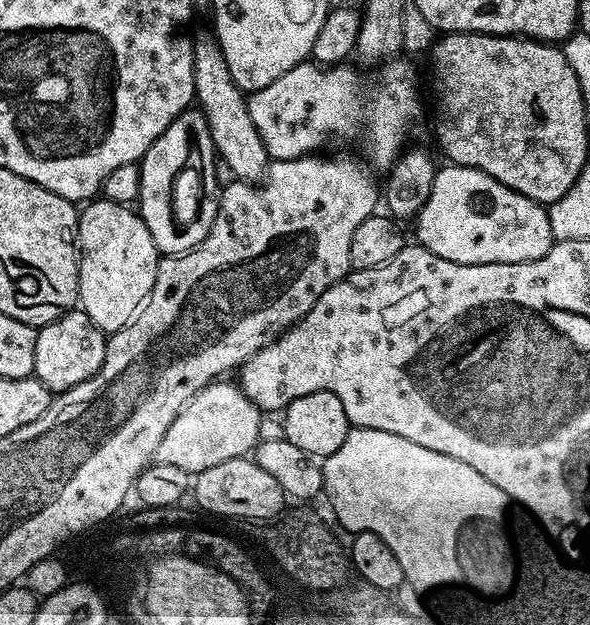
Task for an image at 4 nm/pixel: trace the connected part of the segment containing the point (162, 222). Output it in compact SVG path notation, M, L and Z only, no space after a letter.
M198 108L182 111L168 125L166 132L162 132L162 136L158 136L158 140L154 140L154 144L150 144L150 148L138 163L140 167L138 213L140 219L146 224L146 228L150 228L150 236L154 236L156 249L164 256L185 254L186 251L202 244L202 240L206 240L206 236L214 224L214 216L218 212L220 202L212 202L212 198L208 198L208 202L204 202L204 214L200 214L200 222L192 222L192 226L188 226L188 230L184 230L184 234L176 234L176 230L172 230L172 222L168 222L168 178L172 178L172 170L176 170L176 166L180 166L180 162L184 162L184 154L188 154L188 150L192 150L192 146L200 146L200 150L204 150L204 182L208 182L208 190L212 190L212 186L216 182L215 164L218 155L212 148L212 137L208 131L204 114Z

